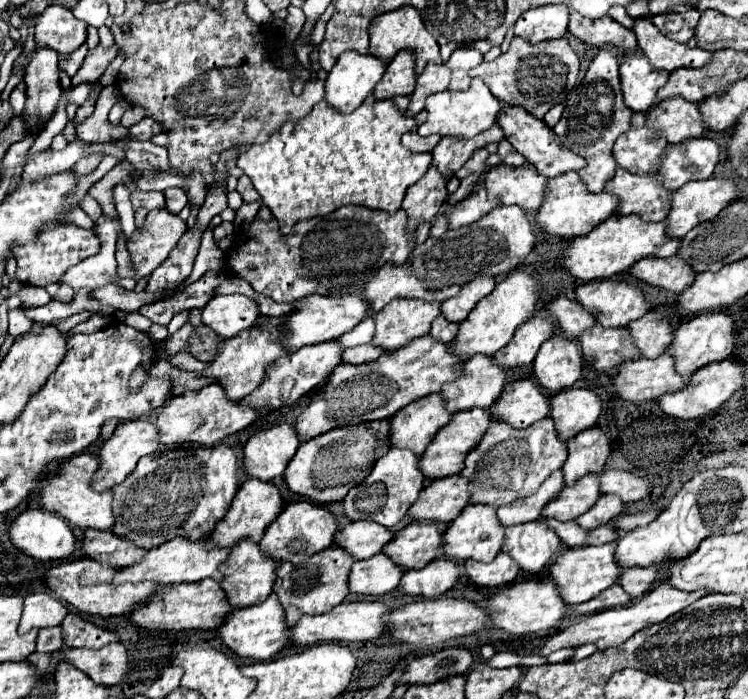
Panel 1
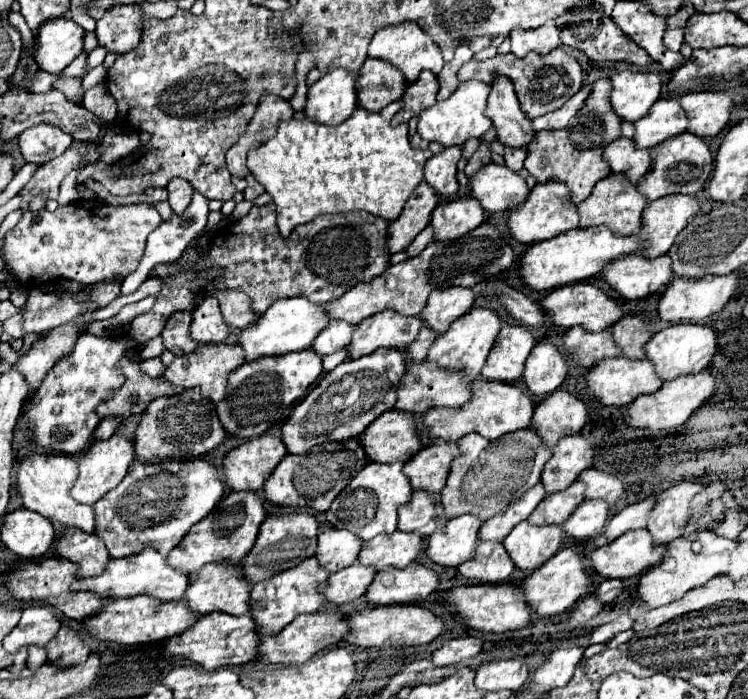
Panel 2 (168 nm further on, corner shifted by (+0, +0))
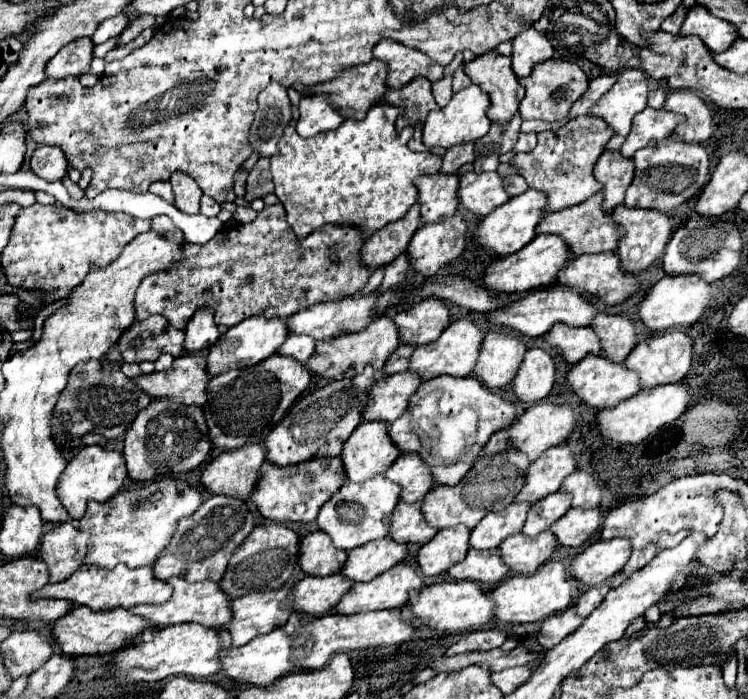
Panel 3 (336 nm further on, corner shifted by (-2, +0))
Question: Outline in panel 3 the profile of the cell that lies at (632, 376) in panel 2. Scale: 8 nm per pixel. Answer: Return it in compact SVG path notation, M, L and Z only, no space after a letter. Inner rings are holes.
M587 355L583 361L579 361L569 373L567 373L567 381L571 383L571 389L589 405L603 409L603 407L615 407L621 401L633 397L635 393L639 393L641 385L639 385L639 375L635 371L629 371L625 365L613 363L603 355Z

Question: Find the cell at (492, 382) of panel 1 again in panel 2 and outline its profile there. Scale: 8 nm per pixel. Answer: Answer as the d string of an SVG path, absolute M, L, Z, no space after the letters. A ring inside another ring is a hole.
M423 361L413 365L405 377L401 379L401 385L397 385L397 403L395 411L405 411L405 413L423 413L429 407L457 407L469 401L469 387L467 379L459 371L447 371L439 369L431 361Z

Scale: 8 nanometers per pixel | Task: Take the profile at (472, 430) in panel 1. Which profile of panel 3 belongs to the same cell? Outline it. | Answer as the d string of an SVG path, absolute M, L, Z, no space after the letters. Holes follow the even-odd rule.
M403 453L389 469L387 479L401 485L401 499L407 503L421 501L435 487L429 465L419 453Z

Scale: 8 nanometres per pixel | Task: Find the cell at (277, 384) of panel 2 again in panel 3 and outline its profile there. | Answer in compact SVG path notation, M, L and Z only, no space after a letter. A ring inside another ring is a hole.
M275 355L257 365L213 377L207 385L209 399L203 407L211 443L215 447L239 449L245 443L265 441L267 433L285 417L291 403L307 389L311 377L311 371L301 361L287 355Z

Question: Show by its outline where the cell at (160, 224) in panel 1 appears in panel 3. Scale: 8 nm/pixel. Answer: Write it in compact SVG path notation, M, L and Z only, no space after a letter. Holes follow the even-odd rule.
M35 203L31 207L23 207L19 211L19 215L15 217L11 239L1 253L1 267L3 267L3 273L5 273L9 285L21 287L21 289L45 291L47 293L45 301L53 303L53 301L67 297L73 287L83 283L83 279L89 273L91 263L95 263L99 267L111 263L123 251L123 247L129 241L133 241L133 237L137 237L139 233L145 233L149 229L151 229L151 219L133 219L127 213L109 213L103 209L97 209L91 213L75 213L67 207L63 207L61 203L57 203L57 205Z

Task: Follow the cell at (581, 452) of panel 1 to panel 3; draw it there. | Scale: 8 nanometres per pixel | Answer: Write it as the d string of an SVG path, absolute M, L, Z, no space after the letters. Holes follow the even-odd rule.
M557 445L557 447L547 449L543 457L531 463L525 485L521 493L515 497L515 501L535 503L559 491L563 479L571 475L575 469L577 469L577 461L575 461L573 451L567 445Z

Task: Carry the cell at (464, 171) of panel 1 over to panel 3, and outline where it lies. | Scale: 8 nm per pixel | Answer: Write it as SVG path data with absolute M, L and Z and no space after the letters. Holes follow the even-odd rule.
M463 143L463 145L455 145L451 149L447 149L445 157L443 157L443 173L457 173L457 169L465 163L473 163L475 161L475 153L473 153L473 143Z

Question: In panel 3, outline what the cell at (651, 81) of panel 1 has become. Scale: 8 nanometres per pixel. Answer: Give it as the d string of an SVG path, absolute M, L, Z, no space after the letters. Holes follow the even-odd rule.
M627 69L617 75L617 83L601 97L601 101L589 111L601 117L619 135L629 135L631 121L647 107L649 83L643 71Z

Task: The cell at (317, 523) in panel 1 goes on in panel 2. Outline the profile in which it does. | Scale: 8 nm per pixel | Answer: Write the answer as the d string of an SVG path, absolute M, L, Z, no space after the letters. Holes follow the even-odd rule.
M309 513L267 517L259 529L259 535L257 535L253 549L241 561L245 577L249 581L253 581L253 585L255 585L259 581L265 581L281 571L285 571L285 569L291 569L293 565L299 565L307 557L313 557L315 549L317 549L317 533L319 533L319 523Z

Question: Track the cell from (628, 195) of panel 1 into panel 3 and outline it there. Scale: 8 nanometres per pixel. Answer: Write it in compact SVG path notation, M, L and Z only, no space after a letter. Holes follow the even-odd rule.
M597 193L593 197L589 197L585 203L575 205L575 207L567 207L563 211L557 213L549 213L541 219L539 223L539 233L553 233L559 235L567 241L567 245L571 245L571 251L575 255L583 255L583 253L603 253L603 251L615 251L621 237L623 237L623 229L615 223L613 213L607 213L601 209L601 201L603 201L603 193Z

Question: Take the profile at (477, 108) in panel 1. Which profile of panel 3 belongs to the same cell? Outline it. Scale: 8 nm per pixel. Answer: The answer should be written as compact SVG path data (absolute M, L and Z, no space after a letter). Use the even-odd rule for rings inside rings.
M469 85L457 93L453 93L451 101L437 111L431 111L427 115L427 121L423 125L423 143L427 147L453 147L457 143L465 143L465 141L477 141L479 137L483 137L489 131L491 121L485 115L485 109L489 107L489 97L483 89L479 89L479 85Z

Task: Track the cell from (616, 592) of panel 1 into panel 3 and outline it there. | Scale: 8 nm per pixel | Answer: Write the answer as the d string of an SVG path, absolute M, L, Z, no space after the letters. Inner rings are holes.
M569 607L561 615L559 613L551 615L551 617L545 619L545 623L543 623L541 631L539 631L539 643L545 649L551 649L561 639L565 639L569 633L573 633L581 623L583 623L583 617L579 617L575 613L575 607Z

